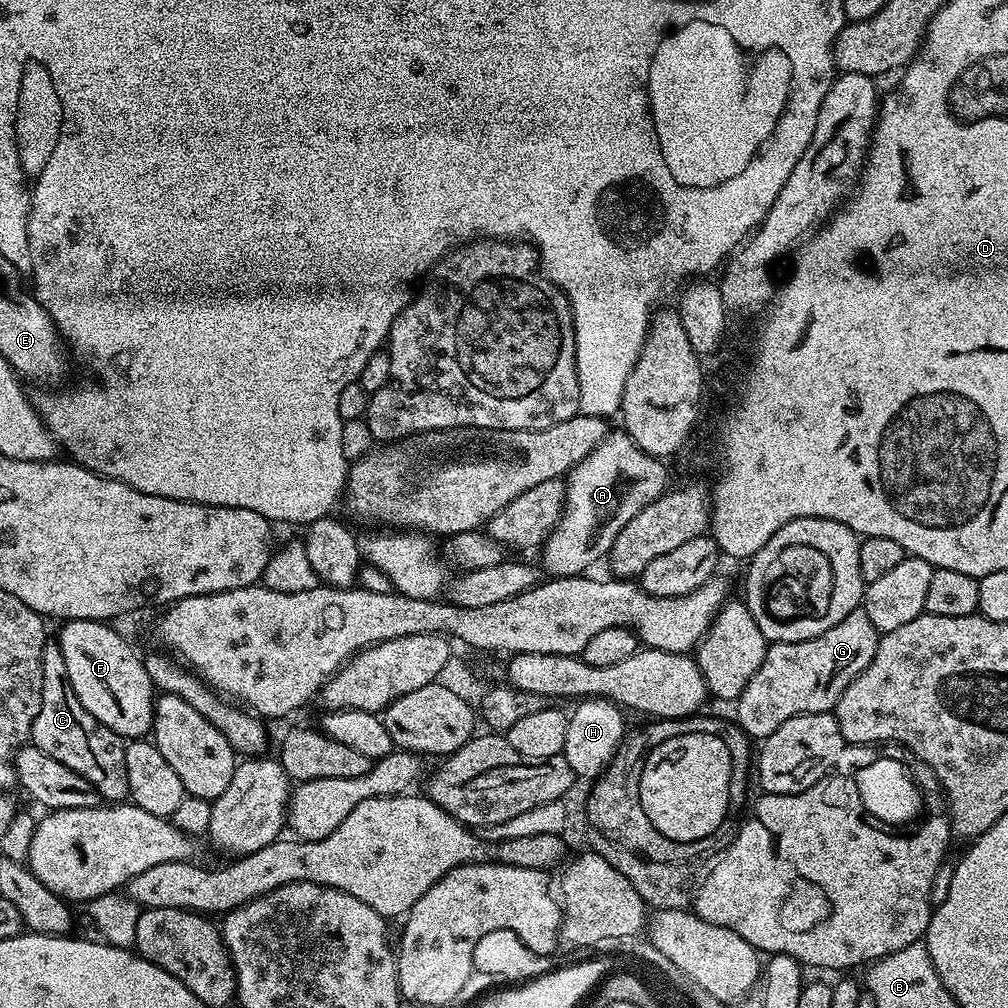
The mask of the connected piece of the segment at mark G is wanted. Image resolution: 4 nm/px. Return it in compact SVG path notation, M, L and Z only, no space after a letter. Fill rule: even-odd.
M862 610L846 614L838 626L830 626L826 634L793 644L769 643L762 666L746 682L739 700L735 701L735 723L750 738L763 738L774 734L782 722L795 716L809 716L819 712L832 712L838 698L850 682L874 658L878 633L874 622Z

